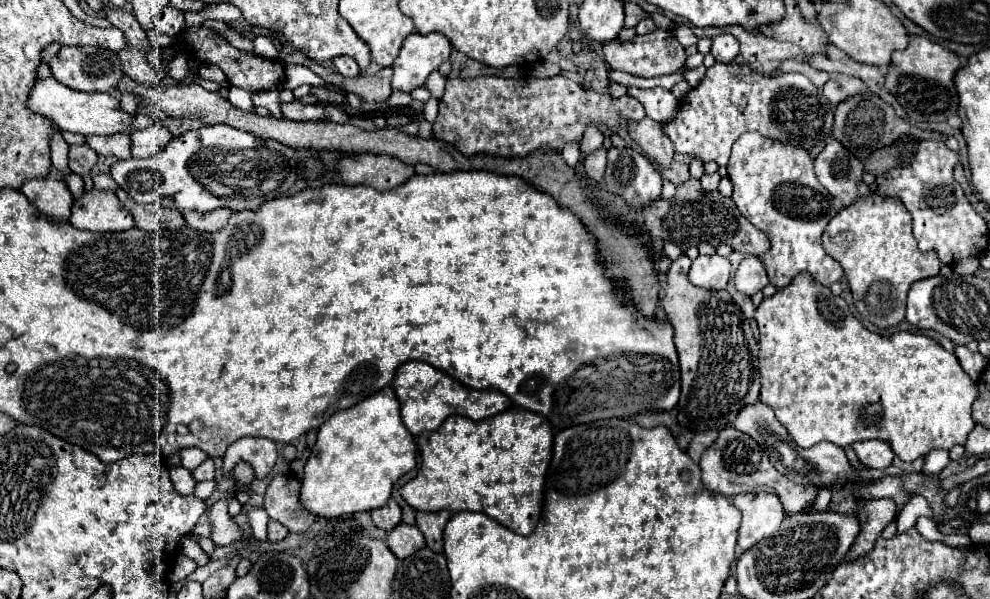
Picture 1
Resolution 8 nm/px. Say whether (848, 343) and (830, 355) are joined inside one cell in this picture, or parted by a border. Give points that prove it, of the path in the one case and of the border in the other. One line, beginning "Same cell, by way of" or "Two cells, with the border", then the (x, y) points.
Same cell, by way of (839, 350)

